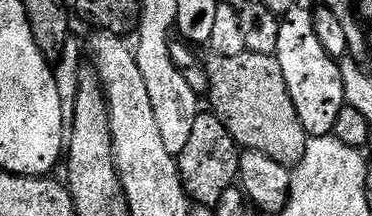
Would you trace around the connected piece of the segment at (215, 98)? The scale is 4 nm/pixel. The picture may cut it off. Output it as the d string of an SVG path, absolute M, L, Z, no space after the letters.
M247 51L236 59L218 58L213 62L215 64L208 68L208 100L212 115L224 122L239 149L264 154L266 158L272 158L272 162L280 162L291 170L297 168L304 158L308 133L302 125L304 116L297 112L276 56Z

